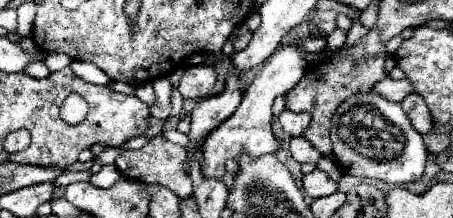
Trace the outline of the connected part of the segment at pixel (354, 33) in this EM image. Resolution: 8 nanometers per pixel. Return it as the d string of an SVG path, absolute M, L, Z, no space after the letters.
M359 17L357 19L353 19L353 27L349 29L349 33L347 33L347 41L345 41L345 45L355 45L361 37L365 37L367 35L367 27L363 27L361 25L361 21L359 21Z

